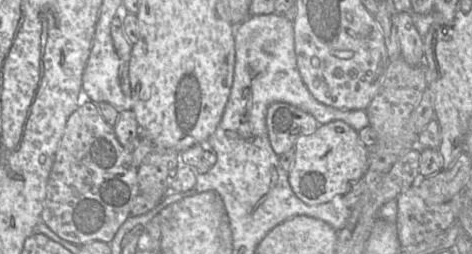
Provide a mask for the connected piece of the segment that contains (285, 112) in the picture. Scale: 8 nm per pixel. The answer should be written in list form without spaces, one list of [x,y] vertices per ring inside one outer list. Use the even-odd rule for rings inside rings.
[[[274,102],[266,111],[268,139],[278,156],[294,150],[297,139],[313,133],[318,126],[311,114],[285,102]]]

